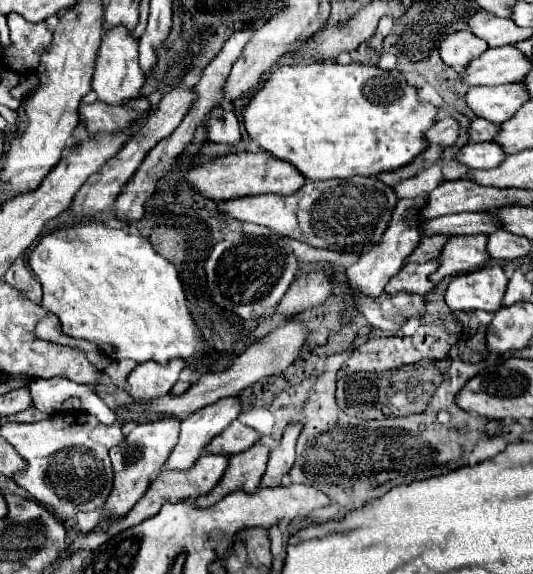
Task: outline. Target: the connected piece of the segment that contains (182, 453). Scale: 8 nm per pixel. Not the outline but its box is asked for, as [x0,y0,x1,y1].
[162,397,240,471]

